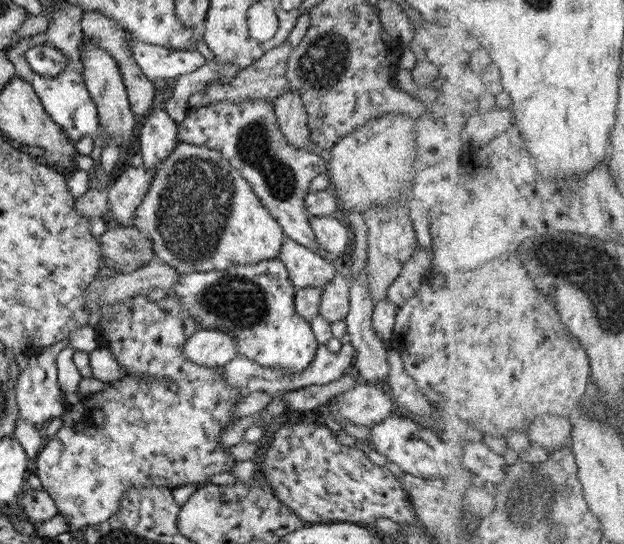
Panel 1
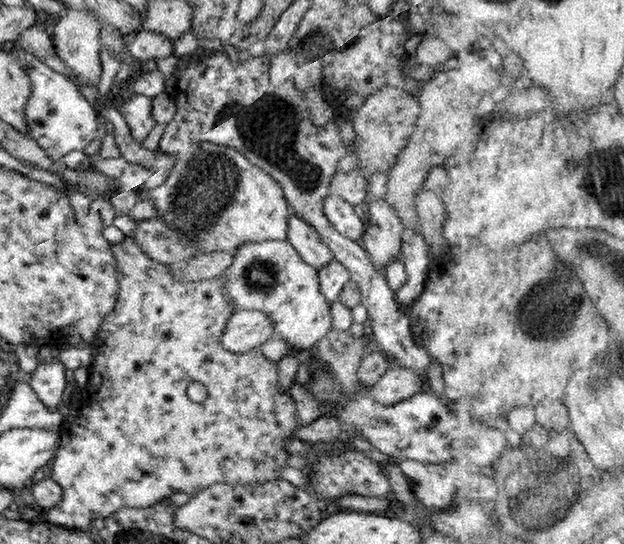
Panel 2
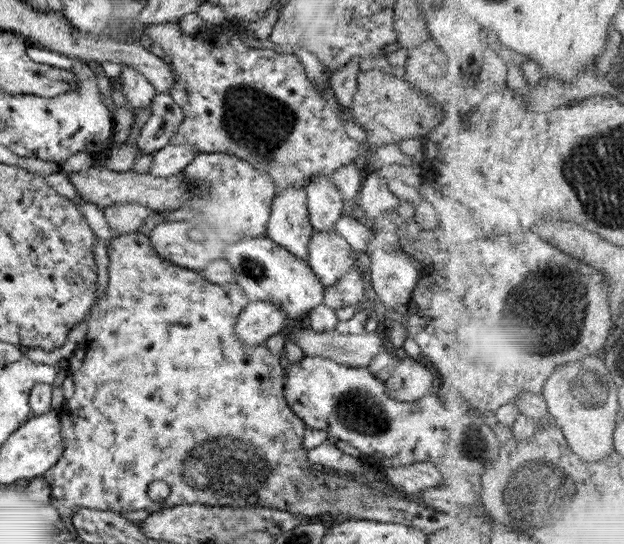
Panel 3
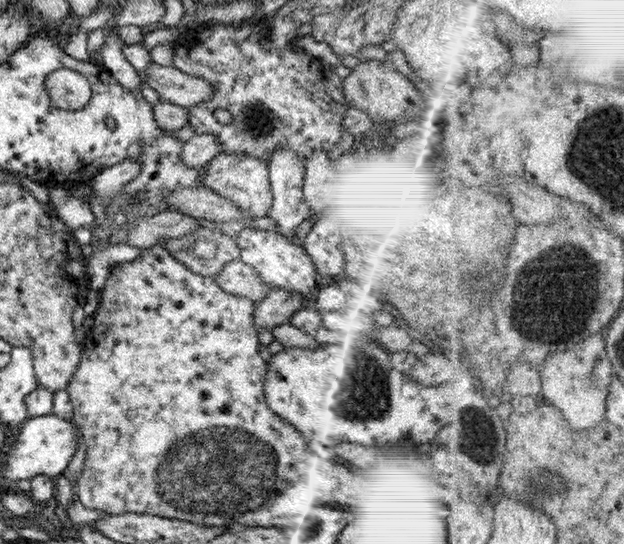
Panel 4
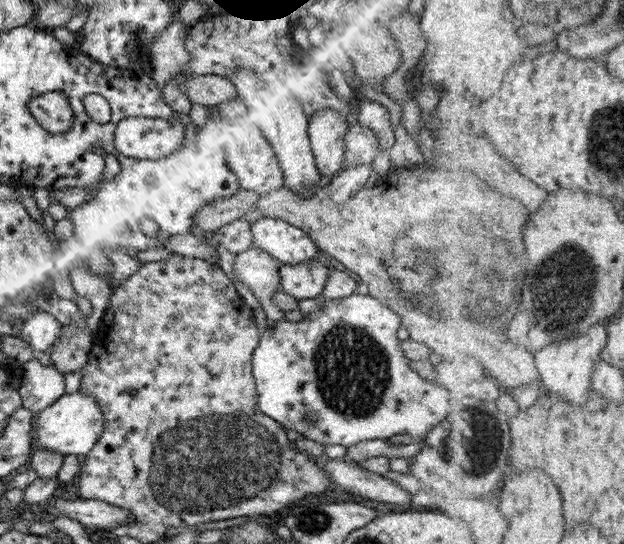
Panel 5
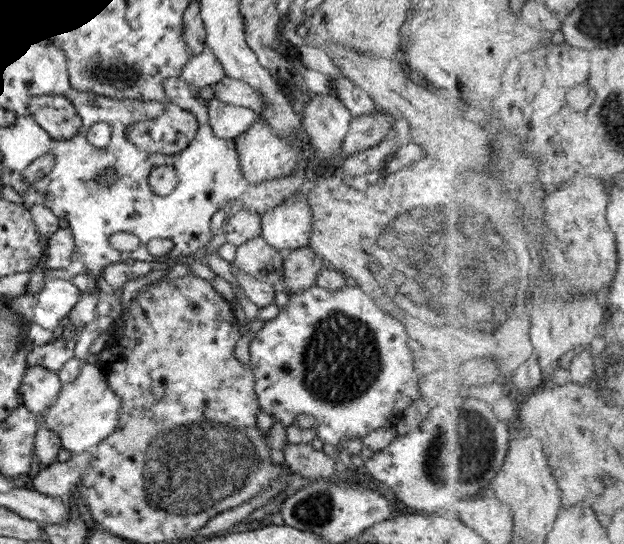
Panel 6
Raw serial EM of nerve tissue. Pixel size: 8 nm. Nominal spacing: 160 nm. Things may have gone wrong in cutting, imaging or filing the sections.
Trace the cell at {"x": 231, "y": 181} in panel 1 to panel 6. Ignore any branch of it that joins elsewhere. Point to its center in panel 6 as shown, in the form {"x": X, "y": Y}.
{"x": 263, "y": 157}

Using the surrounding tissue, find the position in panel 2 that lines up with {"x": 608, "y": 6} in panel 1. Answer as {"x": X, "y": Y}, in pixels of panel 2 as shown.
{"x": 619, "y": 0}

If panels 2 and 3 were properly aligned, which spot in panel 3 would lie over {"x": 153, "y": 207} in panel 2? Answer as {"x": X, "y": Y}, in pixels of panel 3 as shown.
{"x": 142, "y": 213}

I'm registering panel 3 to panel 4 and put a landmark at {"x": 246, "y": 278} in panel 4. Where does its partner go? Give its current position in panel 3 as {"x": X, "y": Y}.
{"x": 248, "y": 271}

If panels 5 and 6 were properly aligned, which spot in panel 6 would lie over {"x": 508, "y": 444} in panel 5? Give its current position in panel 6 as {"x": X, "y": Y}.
{"x": 504, "y": 447}

